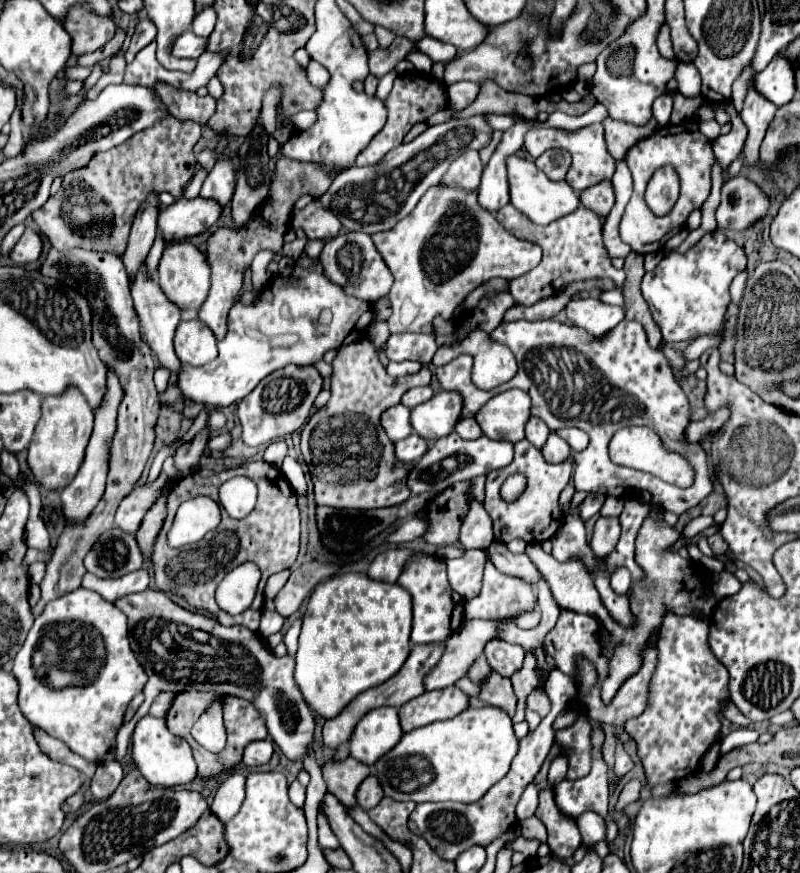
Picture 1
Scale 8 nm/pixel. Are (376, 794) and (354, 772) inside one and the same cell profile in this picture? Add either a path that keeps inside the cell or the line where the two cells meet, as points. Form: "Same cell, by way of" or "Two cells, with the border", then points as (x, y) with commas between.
Two cells, with the border (357, 806), (356, 791), (359, 789), (359, 784), (361, 784), (361, 782), (363, 782), (363, 780), (365, 780), (367, 776), (370, 776), (373, 773)

